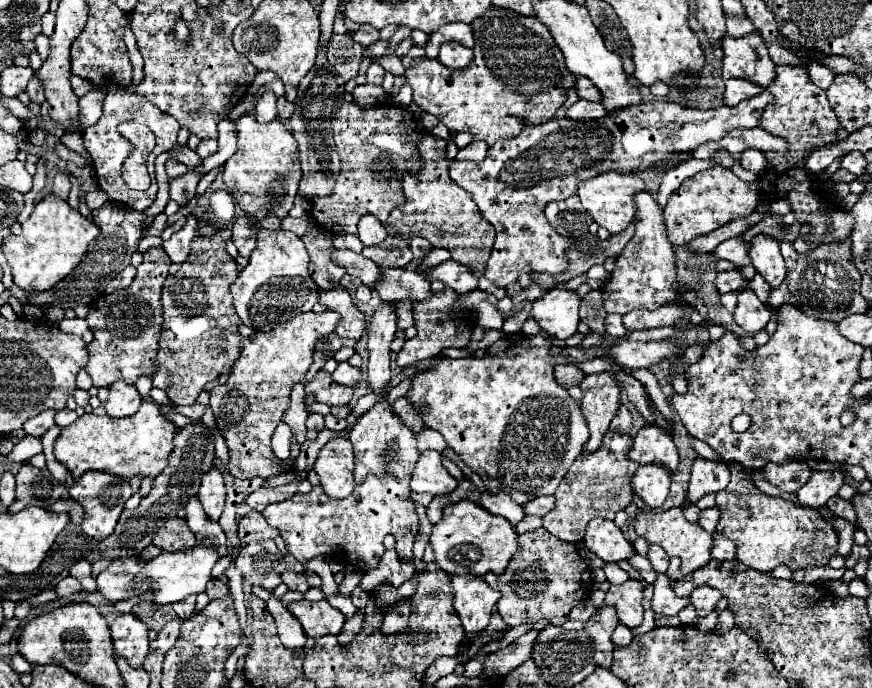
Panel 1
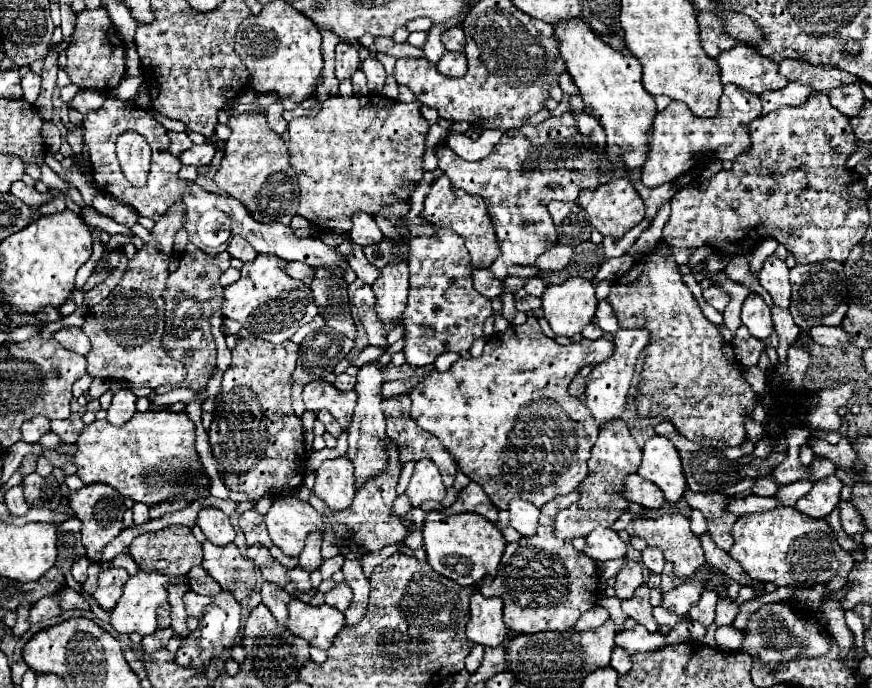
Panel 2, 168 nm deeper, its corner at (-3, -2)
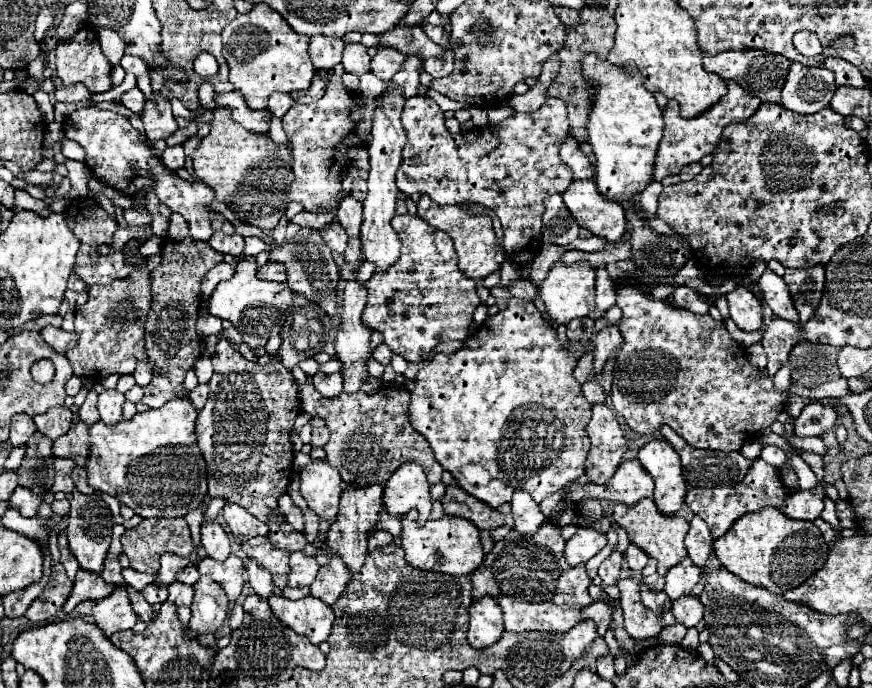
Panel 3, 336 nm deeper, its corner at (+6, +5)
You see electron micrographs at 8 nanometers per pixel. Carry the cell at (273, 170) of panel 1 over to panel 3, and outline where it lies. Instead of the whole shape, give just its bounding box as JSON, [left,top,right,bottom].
[191,108,293,230]

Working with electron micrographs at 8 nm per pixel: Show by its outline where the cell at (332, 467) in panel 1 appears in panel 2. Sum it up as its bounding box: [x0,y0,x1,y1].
[314,455,356,509]

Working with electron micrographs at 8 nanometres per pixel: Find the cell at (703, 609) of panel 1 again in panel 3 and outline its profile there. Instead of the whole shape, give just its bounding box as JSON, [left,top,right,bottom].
[673,596,703,628]

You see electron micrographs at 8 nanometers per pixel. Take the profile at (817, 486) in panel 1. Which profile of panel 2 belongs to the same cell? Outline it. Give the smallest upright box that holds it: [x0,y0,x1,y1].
[796,475,842,517]

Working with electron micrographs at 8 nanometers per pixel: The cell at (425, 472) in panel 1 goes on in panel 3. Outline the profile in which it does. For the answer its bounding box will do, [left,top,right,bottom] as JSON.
[383,464,431,526]

